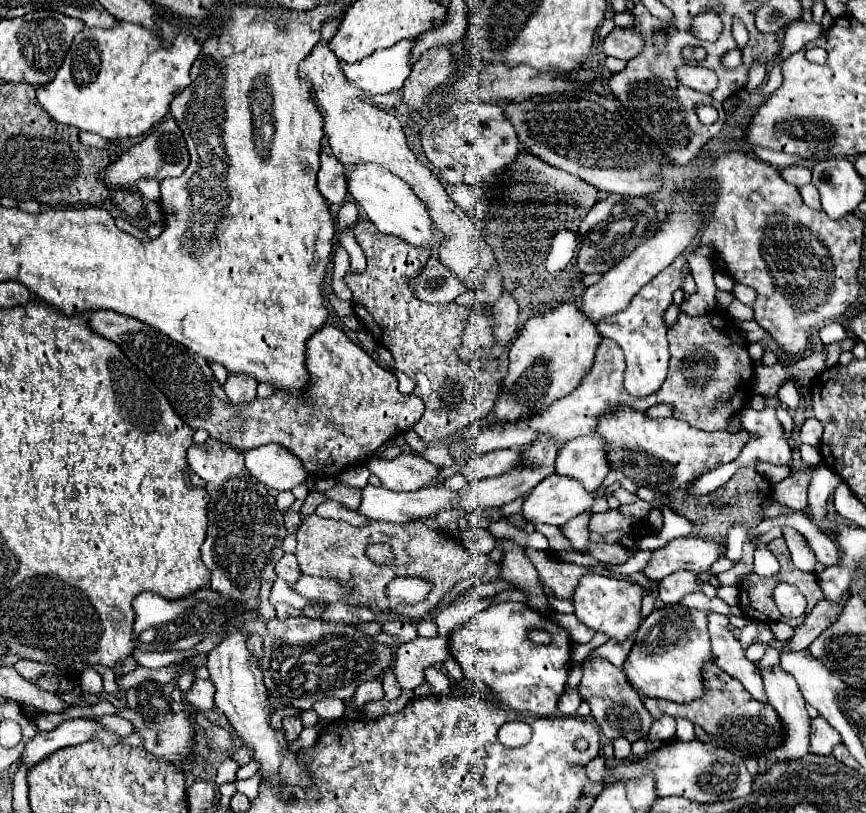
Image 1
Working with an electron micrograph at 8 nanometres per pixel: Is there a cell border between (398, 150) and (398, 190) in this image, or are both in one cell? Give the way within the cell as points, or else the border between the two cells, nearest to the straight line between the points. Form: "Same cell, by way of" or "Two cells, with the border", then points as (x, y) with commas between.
Two cells, with the border (359, 163), (380, 165), (380, 167), (387, 169), (396, 177), (402, 179), (402, 181), (405, 181), (420, 198), (420, 201), (424, 202), (429, 216)

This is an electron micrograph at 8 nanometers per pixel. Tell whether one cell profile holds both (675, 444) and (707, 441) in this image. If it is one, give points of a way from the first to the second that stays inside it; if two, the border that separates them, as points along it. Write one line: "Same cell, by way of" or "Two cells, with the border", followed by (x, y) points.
Same cell, by way of (702, 438)

